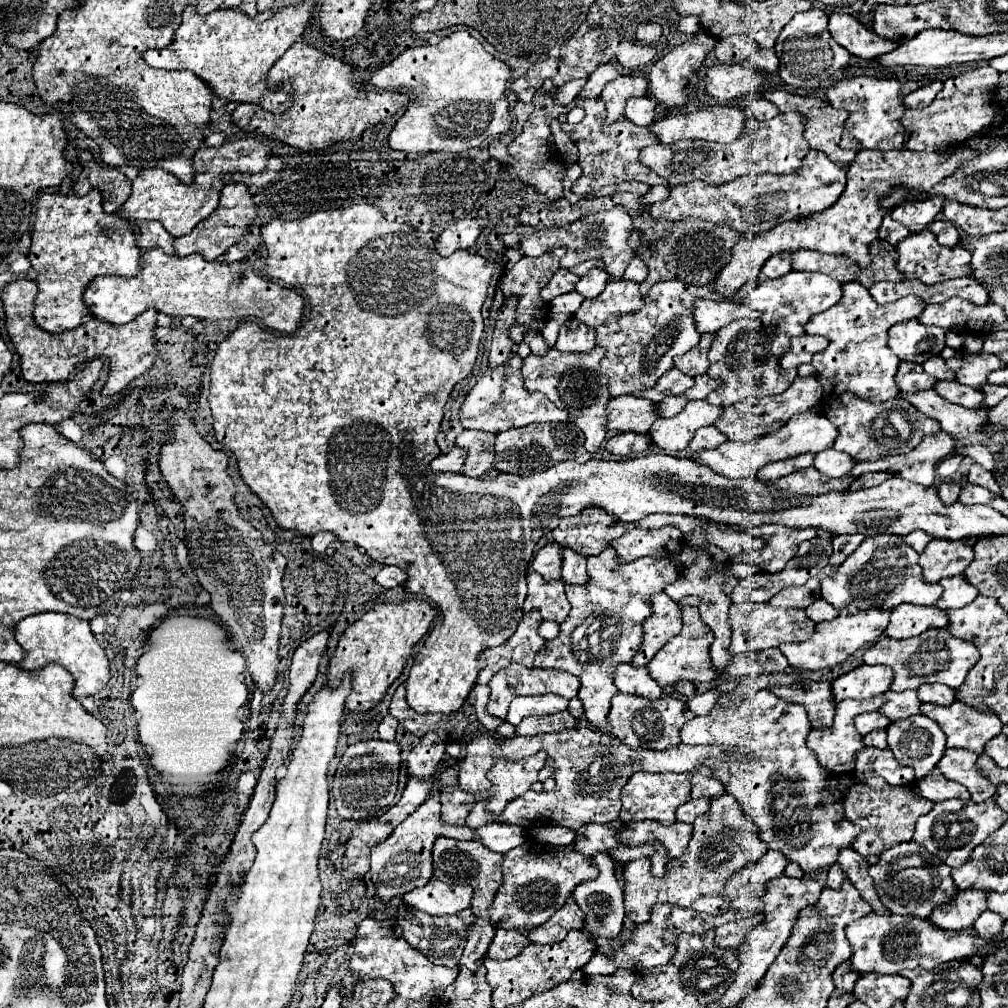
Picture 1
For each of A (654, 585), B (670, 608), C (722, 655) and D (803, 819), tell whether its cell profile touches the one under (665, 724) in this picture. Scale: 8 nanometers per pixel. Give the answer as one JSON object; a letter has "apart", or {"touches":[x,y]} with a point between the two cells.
{"A":{"touches":[608,712]},"B":"apart","C":"apart","D":{"touches":[681,728]}}

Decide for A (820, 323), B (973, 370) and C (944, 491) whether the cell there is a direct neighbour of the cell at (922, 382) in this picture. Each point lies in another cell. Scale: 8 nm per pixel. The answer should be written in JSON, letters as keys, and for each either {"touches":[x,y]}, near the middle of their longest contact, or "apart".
{"A":{"touches":[894,379]},"B":"apart","C":"apart"}

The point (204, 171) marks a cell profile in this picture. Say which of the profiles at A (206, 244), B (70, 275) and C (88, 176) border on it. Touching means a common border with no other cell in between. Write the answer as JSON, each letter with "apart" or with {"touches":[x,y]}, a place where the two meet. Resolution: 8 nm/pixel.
{"A":{"touches":[204,218]},"B":{"touches":[127,217]},"C":{"touches":[127,197]}}

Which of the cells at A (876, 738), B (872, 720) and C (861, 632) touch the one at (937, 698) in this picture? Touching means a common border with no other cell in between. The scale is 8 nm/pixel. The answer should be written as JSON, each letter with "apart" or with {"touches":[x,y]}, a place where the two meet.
{"A":"apart","B":"apart","C":"apart"}

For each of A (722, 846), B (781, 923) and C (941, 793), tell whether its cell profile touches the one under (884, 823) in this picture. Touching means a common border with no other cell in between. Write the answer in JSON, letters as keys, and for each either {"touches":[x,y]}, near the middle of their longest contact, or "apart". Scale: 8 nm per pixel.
{"A":"apart","B":"apart","C":{"touches":[920,794]}}

